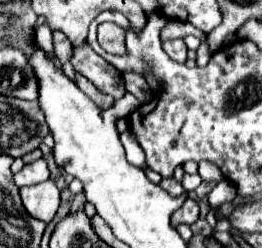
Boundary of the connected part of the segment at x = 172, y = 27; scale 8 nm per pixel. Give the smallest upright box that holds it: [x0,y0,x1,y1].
[161,21,205,39]

